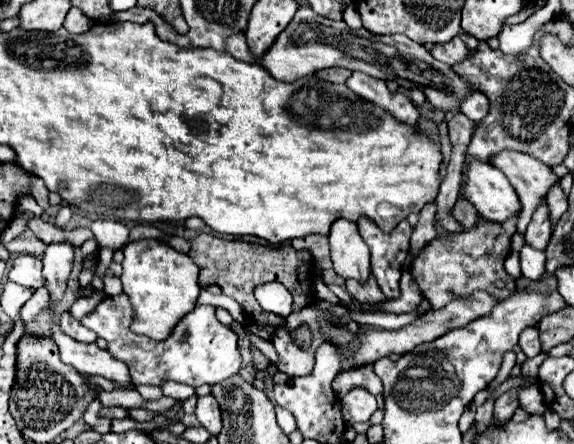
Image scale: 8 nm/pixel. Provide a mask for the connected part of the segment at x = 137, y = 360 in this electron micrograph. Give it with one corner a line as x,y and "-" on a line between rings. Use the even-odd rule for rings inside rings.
126,294
104,298
96,310
80,320
86,328
96,332
100,338
108,342
108,352
128,364
132,384
150,384
162,386
166,380
200,386
200,384
218,384
230,376
236,376
240,368
240,356
236,352
238,334
234,328
222,326
214,316
214,306
196,306
166,340
148,340
148,336
140,336
132,332
132,304
-
184,332
188,332
188,340
182,340

